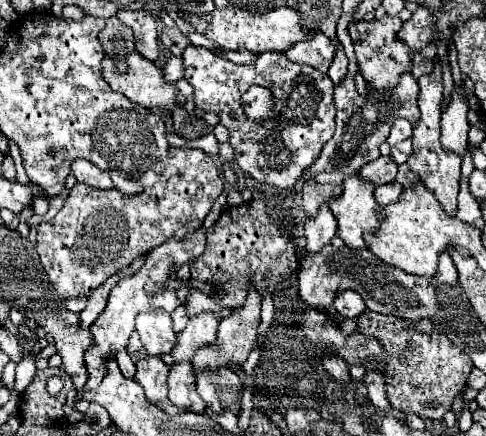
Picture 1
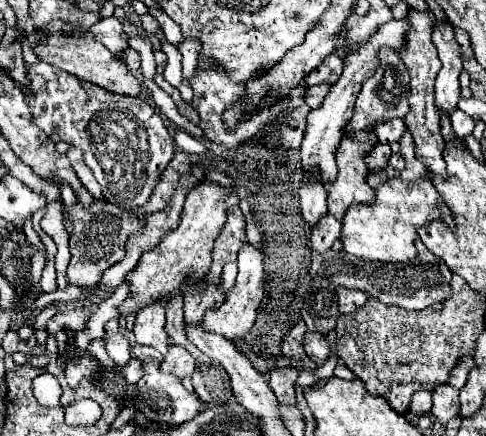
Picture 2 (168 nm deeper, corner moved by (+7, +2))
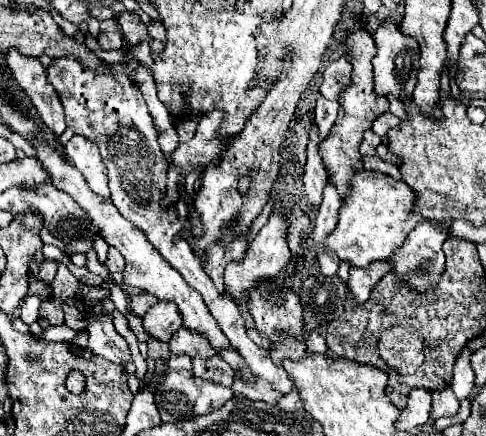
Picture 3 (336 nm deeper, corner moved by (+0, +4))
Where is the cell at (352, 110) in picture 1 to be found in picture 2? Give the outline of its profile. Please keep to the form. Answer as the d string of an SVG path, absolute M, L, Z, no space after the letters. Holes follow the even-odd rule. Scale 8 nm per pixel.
M383 46L379 50L379 68L375 70L375 74L371 78L367 78L363 82L349 124L353 124L353 128L367 128L369 124L385 122L391 118L403 118L409 112L407 96L409 96L409 74L407 74L405 62L393 48Z

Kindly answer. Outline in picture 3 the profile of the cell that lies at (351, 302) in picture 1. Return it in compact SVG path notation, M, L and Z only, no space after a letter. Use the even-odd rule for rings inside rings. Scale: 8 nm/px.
M372 262L366 268L360 266L350 266L350 278L348 278L348 290L352 292L354 300L364 304L368 302L376 282L380 282L380 278L384 274L388 274L392 266L388 262Z

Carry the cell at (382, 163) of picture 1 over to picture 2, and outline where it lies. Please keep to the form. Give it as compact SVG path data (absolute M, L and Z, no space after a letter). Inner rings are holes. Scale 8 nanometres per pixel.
M375 144L373 150L367 152L367 156L365 156L365 162L367 162L369 170L375 170L375 168L383 168L383 166L387 166L389 154L391 154L389 144Z

